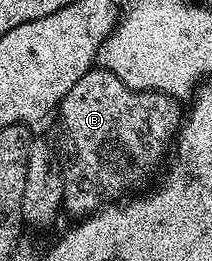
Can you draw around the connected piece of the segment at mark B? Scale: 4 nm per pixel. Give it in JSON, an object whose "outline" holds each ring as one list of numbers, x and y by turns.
{"outline":[[104,69,88,71,79,81,75,81,75,85,59,104,59,112,61,111,59,151,63,156,65,172,64,210,77,215,73,217,91,215,95,211,100,211,102,207,128,196,136,183,143,182,148,177,149,170,161,158,162,160,166,158,167,148,181,130,183,107,177,103,180,102,174,96,163,95,160,91,133,91,113,71]]}

